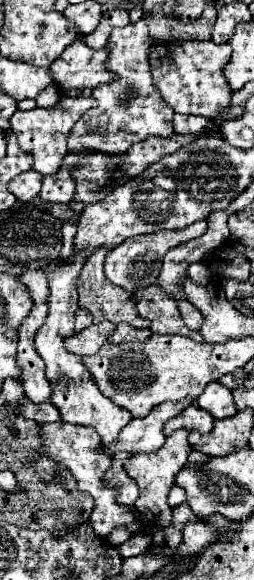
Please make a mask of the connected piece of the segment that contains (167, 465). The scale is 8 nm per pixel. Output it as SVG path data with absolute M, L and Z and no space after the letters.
M179 428L179 432L173 432L171 436L167 436L163 448L155 450L155 452L137 452L135 456L129 456L127 462L123 464L125 466L125 472L137 482L139 486L139 498L135 500L135 508L145 516L149 518L151 522L159 524L159 526L169 526L171 522L171 508L167 506L167 494L173 486L173 480L175 480L175 474L179 472L179 468L183 468L183 464L187 462L187 456L191 452L191 446L187 442L187 430Z

